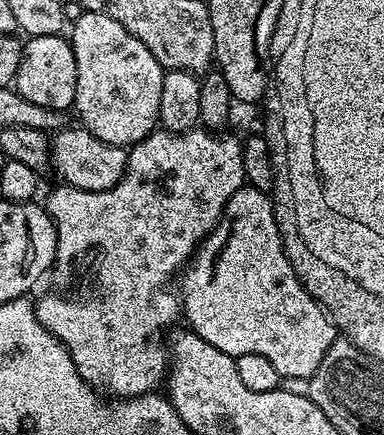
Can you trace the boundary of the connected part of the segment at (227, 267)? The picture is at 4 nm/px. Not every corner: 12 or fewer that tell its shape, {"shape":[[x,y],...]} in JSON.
{"shape":[[243,186],[180,280],[184,319],[308,380],[338,339]]}

